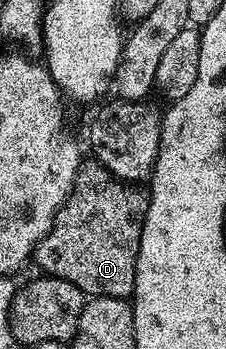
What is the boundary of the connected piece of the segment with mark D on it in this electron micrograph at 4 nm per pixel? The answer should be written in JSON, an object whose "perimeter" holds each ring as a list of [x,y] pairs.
{"perimeter":[[[98,165],[95,168],[95,171],[83,170],[79,174],[76,180],[76,193],[71,194],[68,205],[60,208],[56,213],[54,227],[34,246],[32,259],[33,262],[38,262],[39,272],[55,275],[57,279],[64,281],[72,281],[72,285],[76,285],[87,296],[107,295],[108,297],[129,300],[134,294],[140,237],[144,229],[146,214],[150,208],[150,200],[145,190],[130,189],[130,192],[126,192],[127,188],[122,186],[123,188],[118,187],[114,191],[114,211],[94,211],[93,205],[90,203],[86,203],[82,207],[82,199],[88,198],[90,191],[106,191],[112,182],[112,176],[105,167]]]}

